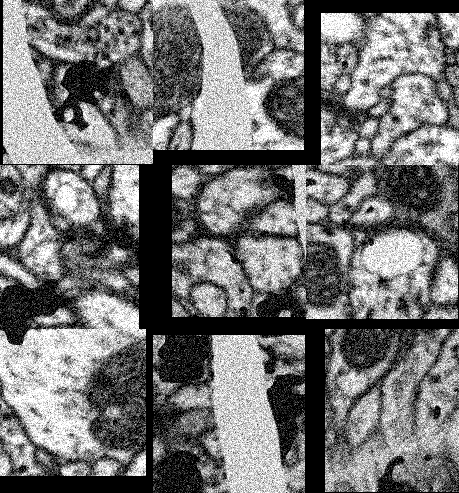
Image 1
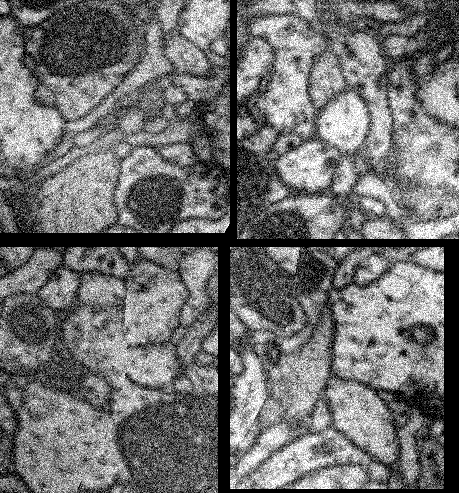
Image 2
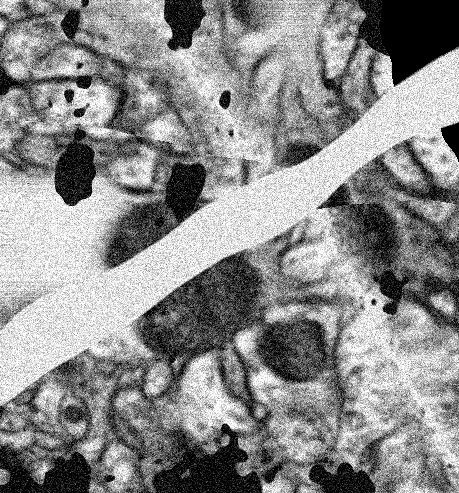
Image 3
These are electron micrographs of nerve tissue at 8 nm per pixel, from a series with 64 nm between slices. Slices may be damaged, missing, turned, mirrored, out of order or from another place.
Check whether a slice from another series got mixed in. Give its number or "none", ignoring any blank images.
none

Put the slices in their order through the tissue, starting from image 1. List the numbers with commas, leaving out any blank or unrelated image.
1, 3, 2

